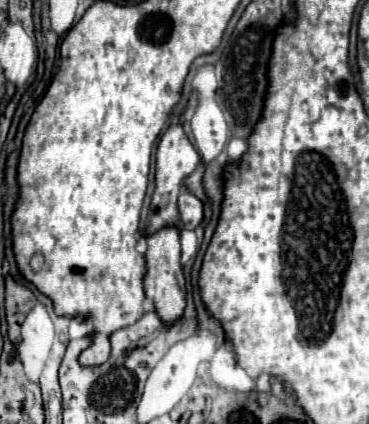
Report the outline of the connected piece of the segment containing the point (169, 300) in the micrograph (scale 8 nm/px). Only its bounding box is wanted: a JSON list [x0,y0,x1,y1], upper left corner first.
[145,227,187,327]

